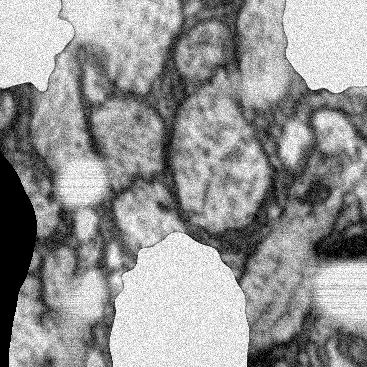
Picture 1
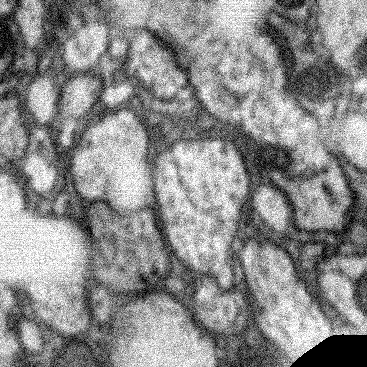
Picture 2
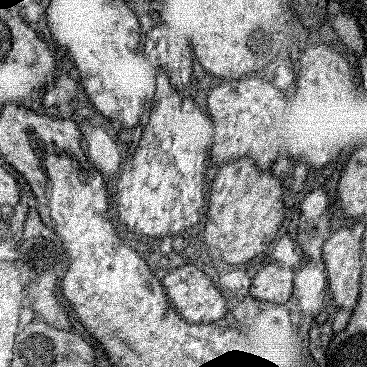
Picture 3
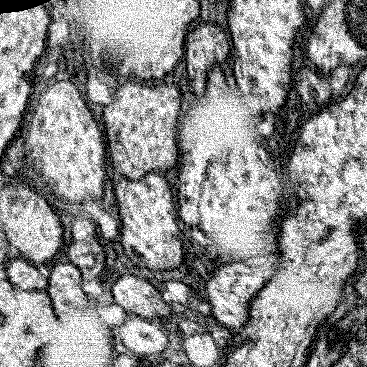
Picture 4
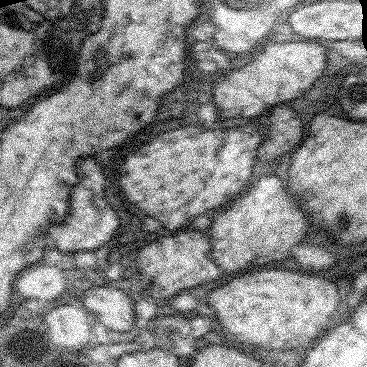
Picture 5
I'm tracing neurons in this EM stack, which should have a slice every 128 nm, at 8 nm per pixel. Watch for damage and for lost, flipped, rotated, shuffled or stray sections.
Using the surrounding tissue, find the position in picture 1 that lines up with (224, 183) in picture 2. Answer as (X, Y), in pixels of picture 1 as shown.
(250, 184)

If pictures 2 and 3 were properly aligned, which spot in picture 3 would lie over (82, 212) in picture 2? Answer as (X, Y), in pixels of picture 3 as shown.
(286, 165)

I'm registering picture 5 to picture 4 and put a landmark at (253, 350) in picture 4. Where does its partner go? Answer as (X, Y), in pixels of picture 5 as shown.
(21, 248)

